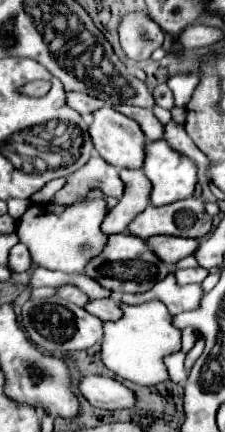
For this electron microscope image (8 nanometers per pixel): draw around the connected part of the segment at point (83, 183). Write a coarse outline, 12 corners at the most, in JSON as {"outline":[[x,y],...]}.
{"outline":[[97,156],[79,168],[53,202],[71,204],[91,188],[121,200],[117,168]]}

